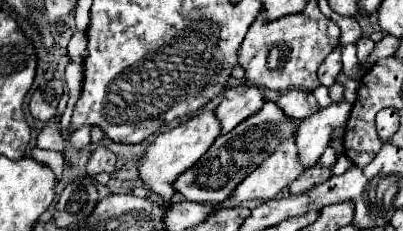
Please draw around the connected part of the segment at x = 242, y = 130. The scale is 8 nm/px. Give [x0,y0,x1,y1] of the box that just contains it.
[172,102,296,204]

